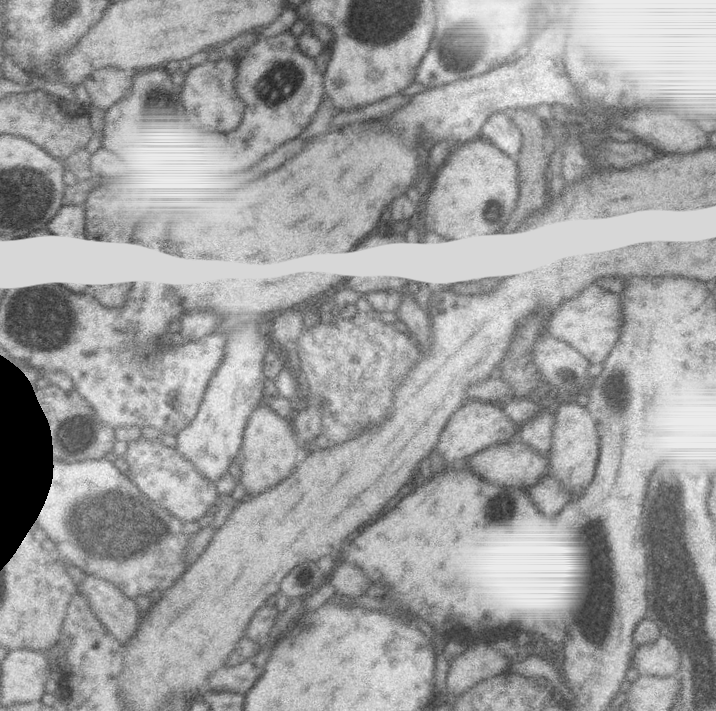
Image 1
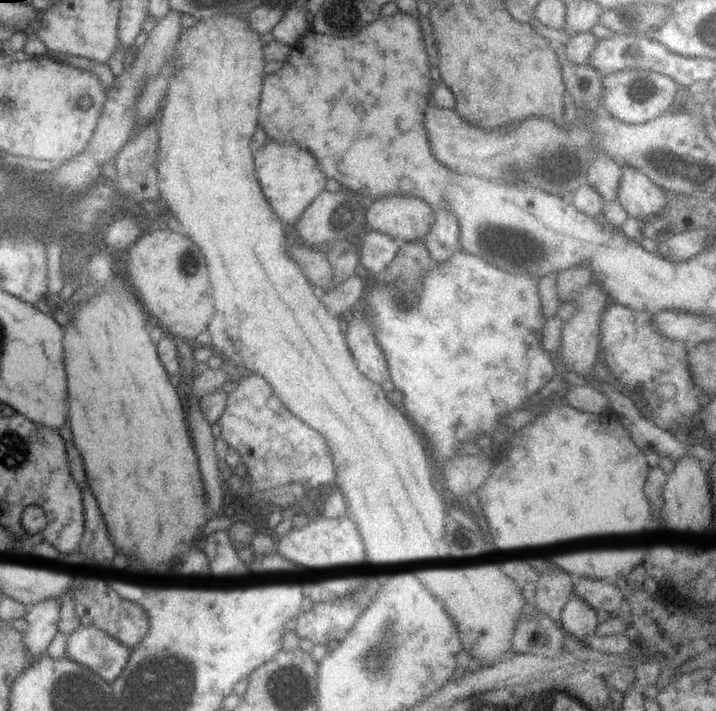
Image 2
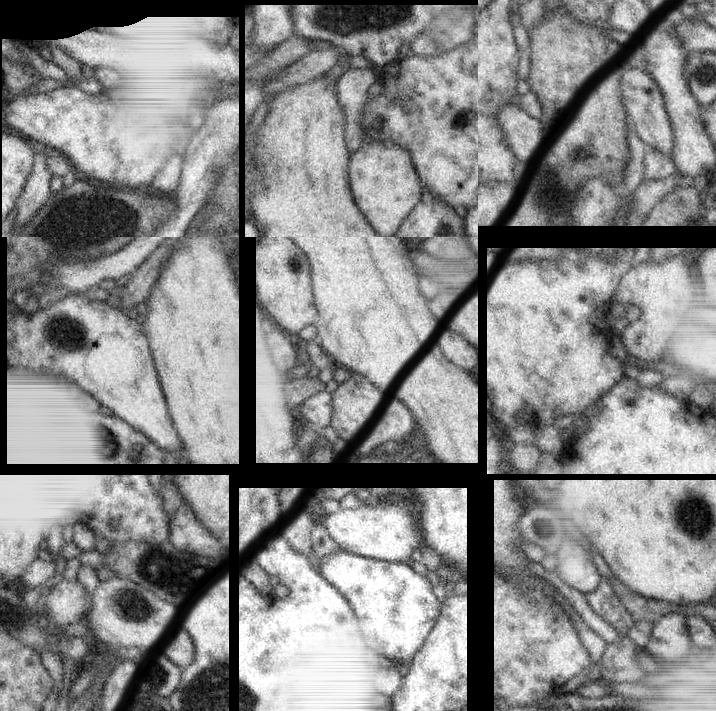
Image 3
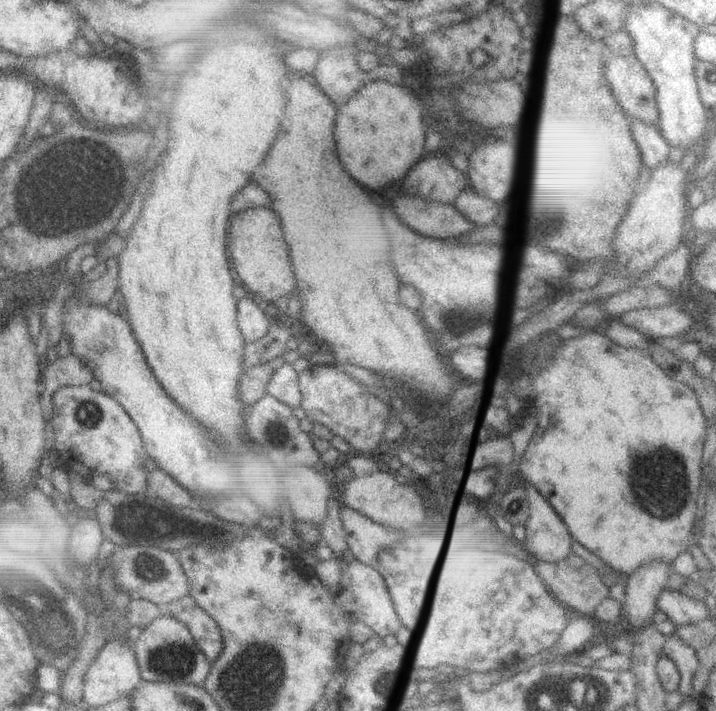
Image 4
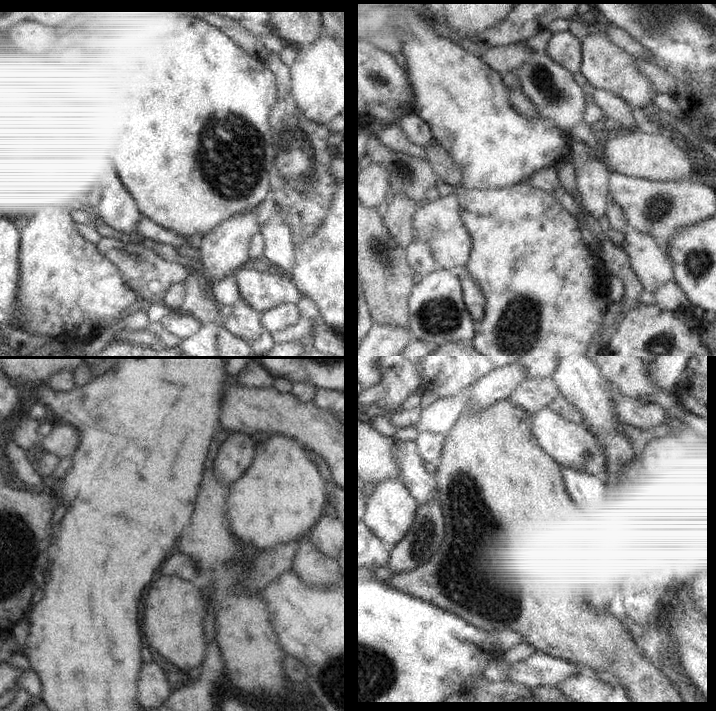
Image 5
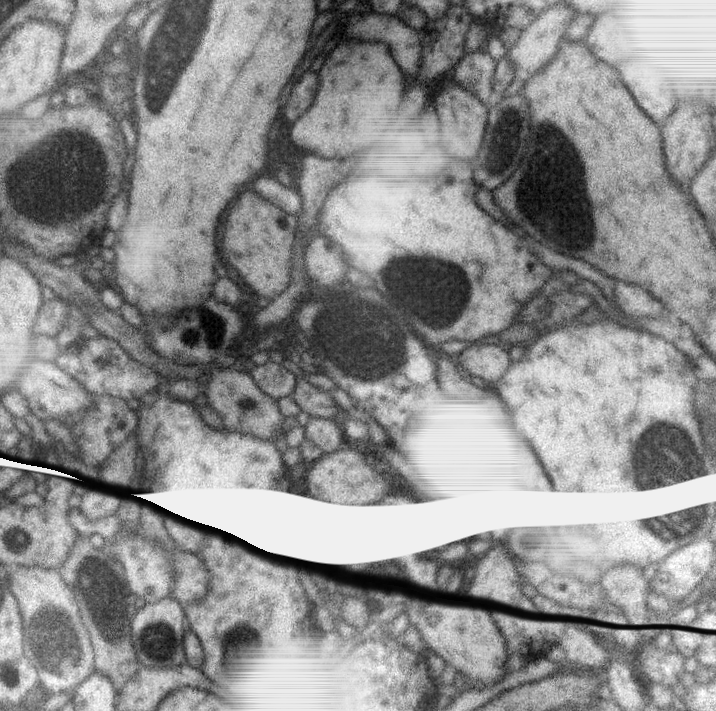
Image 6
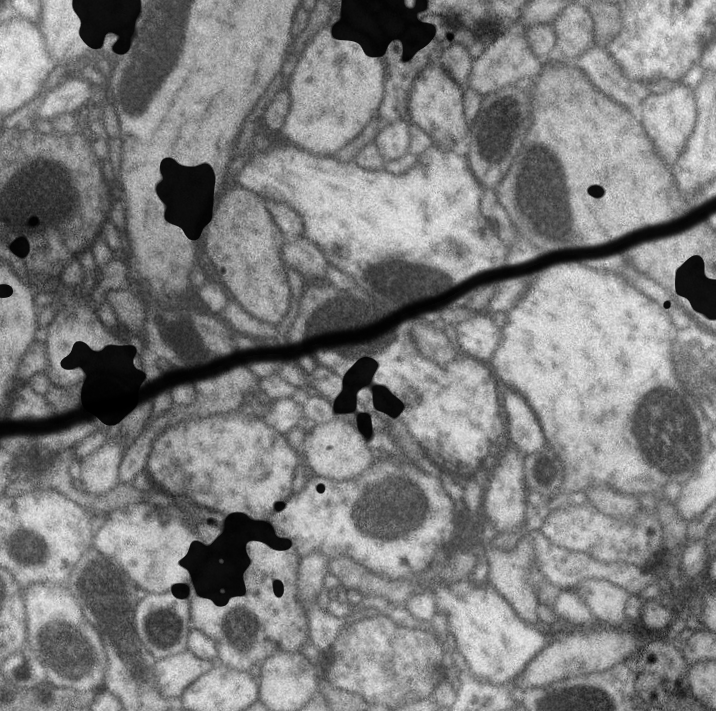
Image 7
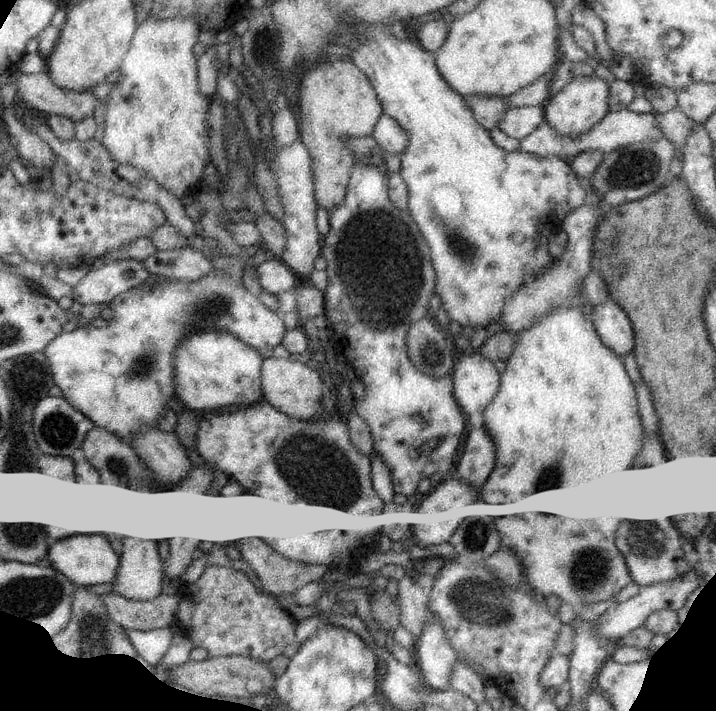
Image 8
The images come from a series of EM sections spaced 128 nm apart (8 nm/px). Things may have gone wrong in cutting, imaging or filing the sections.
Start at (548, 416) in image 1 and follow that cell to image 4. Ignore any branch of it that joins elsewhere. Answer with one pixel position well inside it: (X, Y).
(480, 211)

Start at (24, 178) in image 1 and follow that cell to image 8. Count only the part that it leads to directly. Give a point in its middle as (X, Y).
(84, 560)

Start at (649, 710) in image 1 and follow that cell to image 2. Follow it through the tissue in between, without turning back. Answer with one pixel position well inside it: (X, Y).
(639, 198)

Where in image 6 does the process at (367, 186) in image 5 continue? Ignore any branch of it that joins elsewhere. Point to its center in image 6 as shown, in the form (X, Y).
(101, 501)

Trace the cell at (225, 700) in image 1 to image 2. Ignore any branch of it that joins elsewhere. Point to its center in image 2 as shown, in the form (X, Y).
(603, 596)

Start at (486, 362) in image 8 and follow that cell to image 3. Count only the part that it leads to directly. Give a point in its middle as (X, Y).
(456, 350)

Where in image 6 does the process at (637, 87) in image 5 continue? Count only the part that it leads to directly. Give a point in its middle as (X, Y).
(317, 403)

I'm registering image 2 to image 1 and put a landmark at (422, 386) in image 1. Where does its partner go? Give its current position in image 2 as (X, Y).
(303, 375)

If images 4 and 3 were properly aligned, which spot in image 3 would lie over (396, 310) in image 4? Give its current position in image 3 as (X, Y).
(418, 332)

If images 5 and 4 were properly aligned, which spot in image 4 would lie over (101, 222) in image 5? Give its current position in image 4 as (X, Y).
(532, 544)

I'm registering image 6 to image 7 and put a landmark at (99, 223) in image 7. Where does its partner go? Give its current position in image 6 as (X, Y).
(110, 206)

